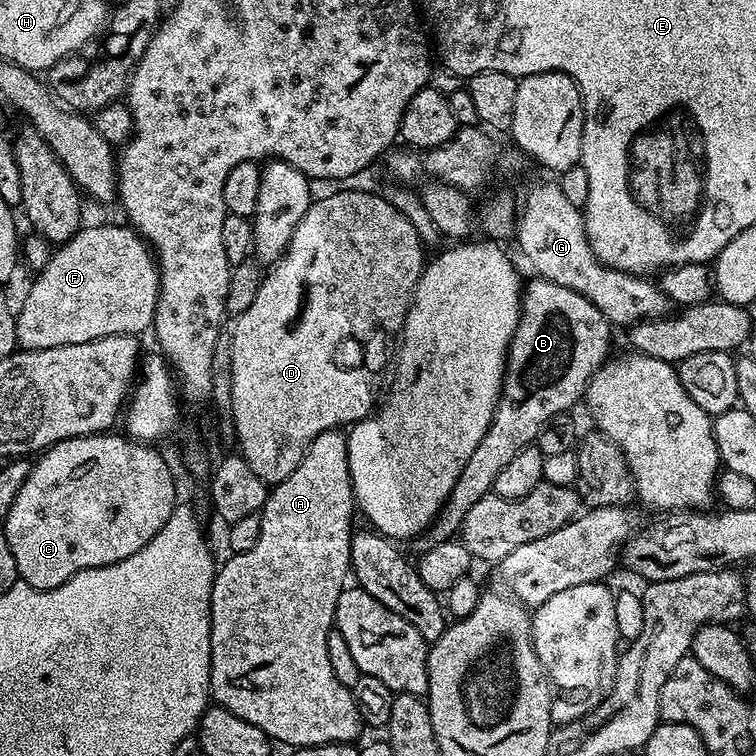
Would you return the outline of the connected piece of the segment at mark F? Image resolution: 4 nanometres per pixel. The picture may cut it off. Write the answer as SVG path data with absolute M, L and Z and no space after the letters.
M81 227L49 255L48 265L35 273L36 281L16 312L16 342L21 349L46 350L151 329L160 293L160 269L144 237L123 227Z

